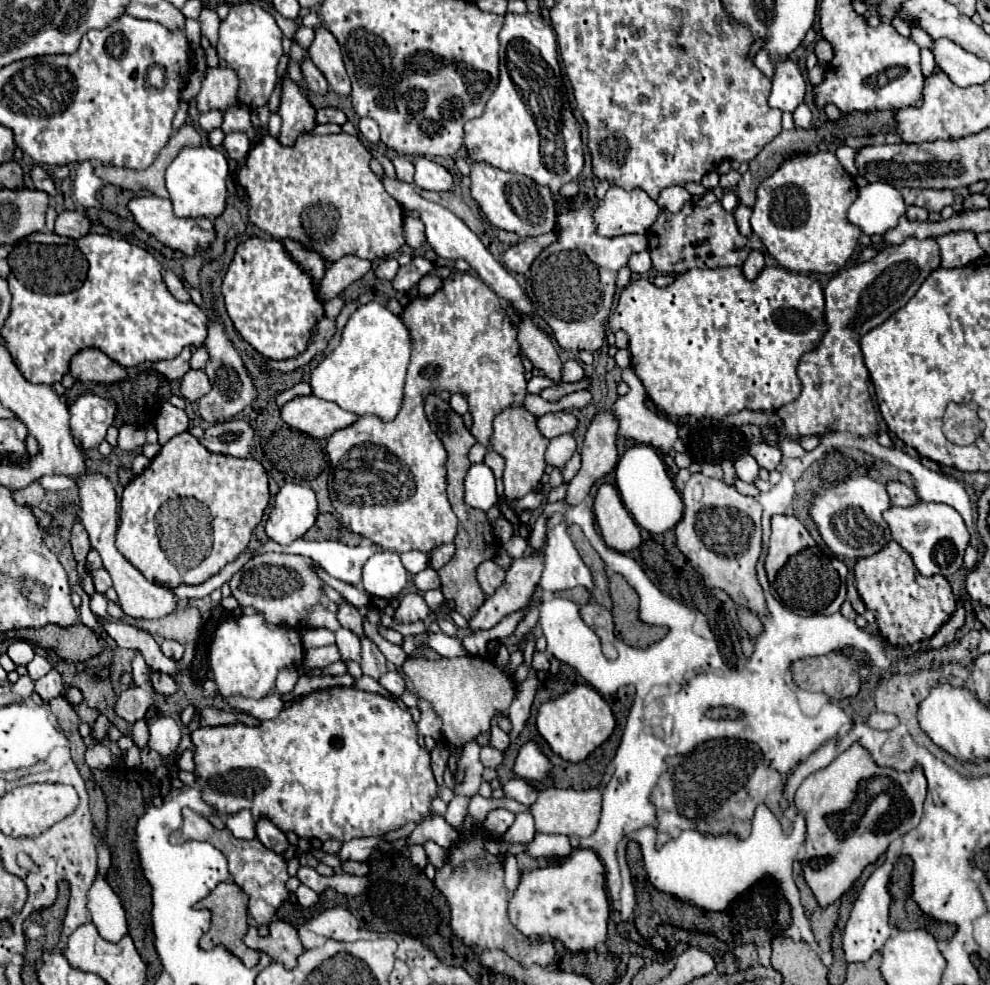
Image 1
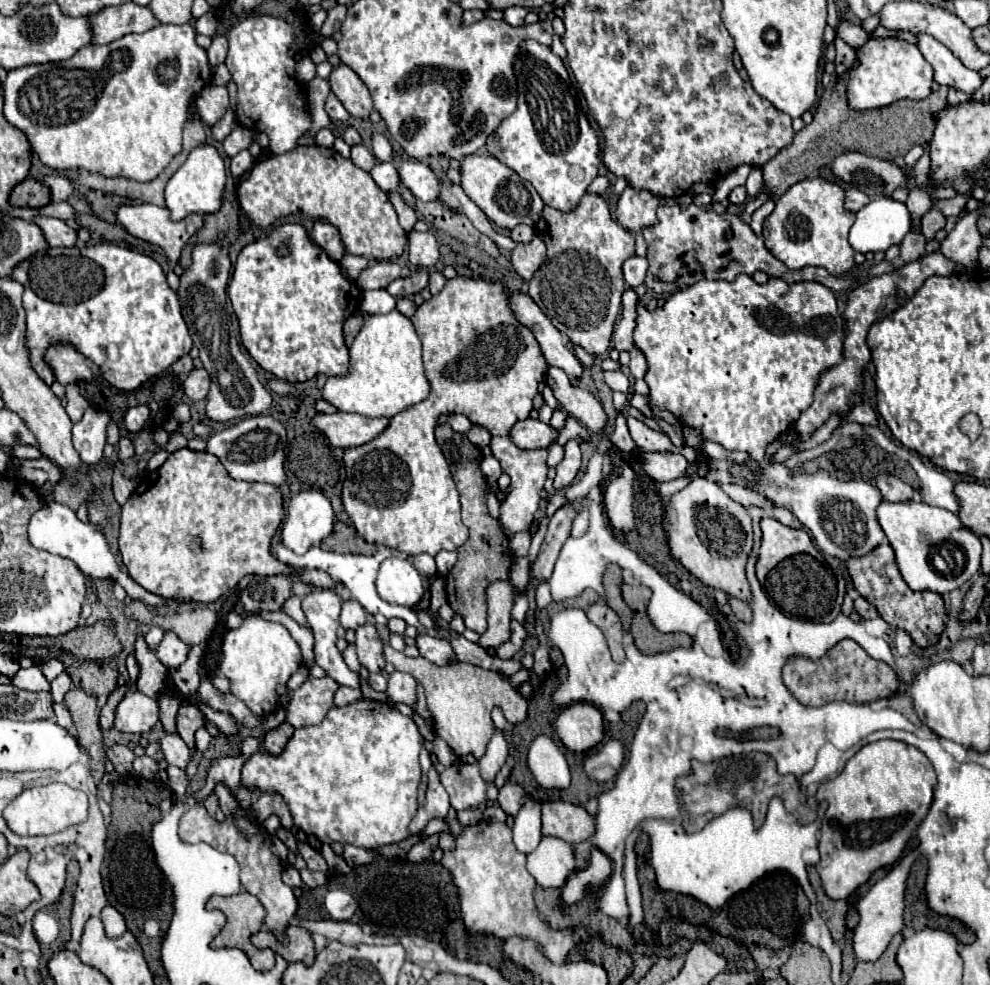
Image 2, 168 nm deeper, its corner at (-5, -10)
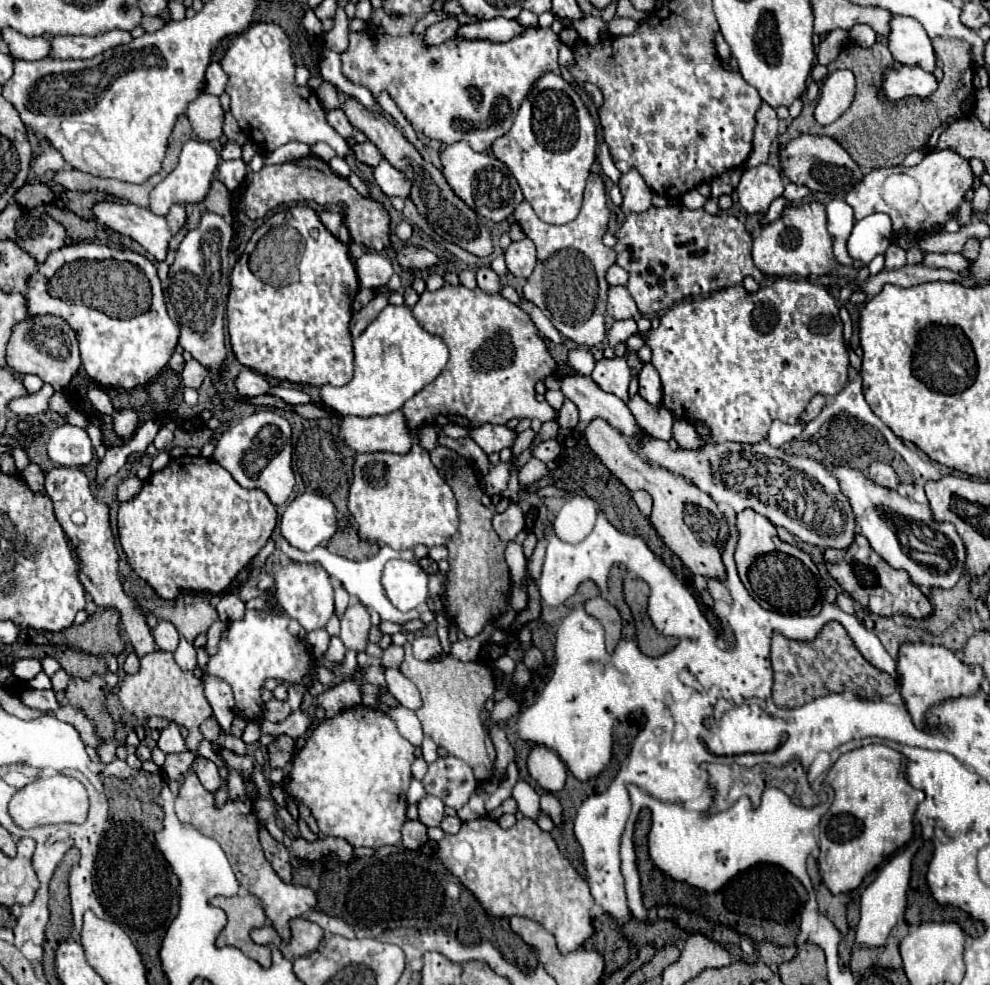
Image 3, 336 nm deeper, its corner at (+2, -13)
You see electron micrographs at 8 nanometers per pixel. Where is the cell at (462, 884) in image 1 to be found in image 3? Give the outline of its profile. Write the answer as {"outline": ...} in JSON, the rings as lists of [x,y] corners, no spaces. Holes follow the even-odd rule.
{"outline":[[[491,818],[463,822],[455,836],[443,836],[437,856],[491,918],[513,918],[521,914],[521,918],[541,922],[553,934],[561,954],[581,948],[593,934],[589,918],[593,898],[587,882],[559,852],[551,834],[543,832],[533,820],[523,818],[509,830],[503,830]]]}

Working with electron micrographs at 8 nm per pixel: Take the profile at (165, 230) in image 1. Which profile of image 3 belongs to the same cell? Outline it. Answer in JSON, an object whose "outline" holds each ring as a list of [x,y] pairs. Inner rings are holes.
{"outline":[[[99,202],[93,206],[93,214],[97,216],[99,222],[103,222],[107,228],[123,234],[123,236],[131,236],[133,240],[137,240],[157,262],[163,262],[167,256],[167,244],[169,240],[185,226],[185,208],[183,206],[173,206],[171,212],[167,216],[157,216],[153,214],[149,208],[141,208],[135,204],[121,204],[121,202]]]}

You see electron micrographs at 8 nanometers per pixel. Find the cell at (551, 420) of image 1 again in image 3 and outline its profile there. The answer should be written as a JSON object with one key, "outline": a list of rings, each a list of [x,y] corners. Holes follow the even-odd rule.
{"outline":[[[483,424],[479,428],[469,430],[469,436],[477,440],[479,448],[485,454],[501,452],[503,448],[513,448],[513,442],[517,438],[517,432],[507,426],[495,426],[495,424]]]}

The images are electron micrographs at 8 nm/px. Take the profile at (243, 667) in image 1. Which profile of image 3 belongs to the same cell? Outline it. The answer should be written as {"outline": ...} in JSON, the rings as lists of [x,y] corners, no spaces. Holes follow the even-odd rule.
{"outline":[[[247,610],[243,620],[229,624],[227,634],[219,642],[217,654],[207,662],[209,674],[215,674],[231,684],[237,716],[245,720],[255,722],[263,716],[265,704],[261,700],[261,688],[267,678],[289,680],[305,686],[311,682],[311,652],[301,638],[289,634],[287,624],[289,616],[285,614]]]}

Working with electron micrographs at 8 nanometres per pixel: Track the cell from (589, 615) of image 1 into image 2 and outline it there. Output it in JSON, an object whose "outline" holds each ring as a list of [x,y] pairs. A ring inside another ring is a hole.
{"outline":[[[596,601],[590,609],[588,609],[588,619],[592,623],[596,623],[606,639],[608,639],[608,647],[610,647],[610,653],[612,653],[612,659],[614,661],[624,661],[624,649],[622,649],[622,623],[620,623],[620,617],[604,603],[604,601]]]}

